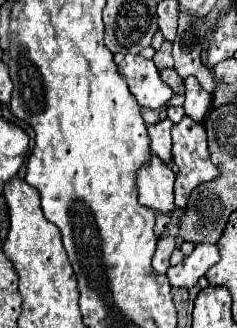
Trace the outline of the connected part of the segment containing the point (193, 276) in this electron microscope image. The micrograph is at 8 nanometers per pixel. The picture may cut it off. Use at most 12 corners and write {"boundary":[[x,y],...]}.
{"boundary":[[197,243],[169,267],[173,287],[193,287],[219,261],[213,243]]}

